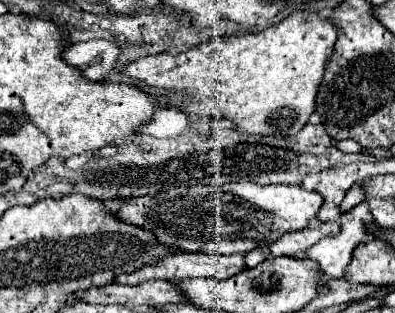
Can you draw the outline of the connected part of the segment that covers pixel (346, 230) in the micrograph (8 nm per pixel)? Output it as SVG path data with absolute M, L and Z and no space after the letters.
M358 204L356 208L352 208L350 212L342 214L340 218L340 232L326 236L324 240L316 242L312 248L308 248L308 252L304 254L304 258L314 260L320 268L320 272L324 272L324 276L330 278L342 278L346 266L350 264L352 258L352 250L370 240L370 234L366 230L366 224L374 222L368 210L368 204Z

